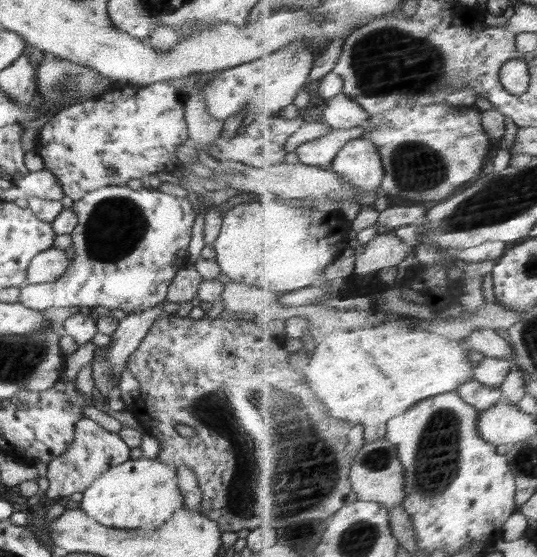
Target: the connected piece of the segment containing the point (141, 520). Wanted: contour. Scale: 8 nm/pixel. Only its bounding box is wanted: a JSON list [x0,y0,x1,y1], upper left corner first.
[79,457,186,530]

